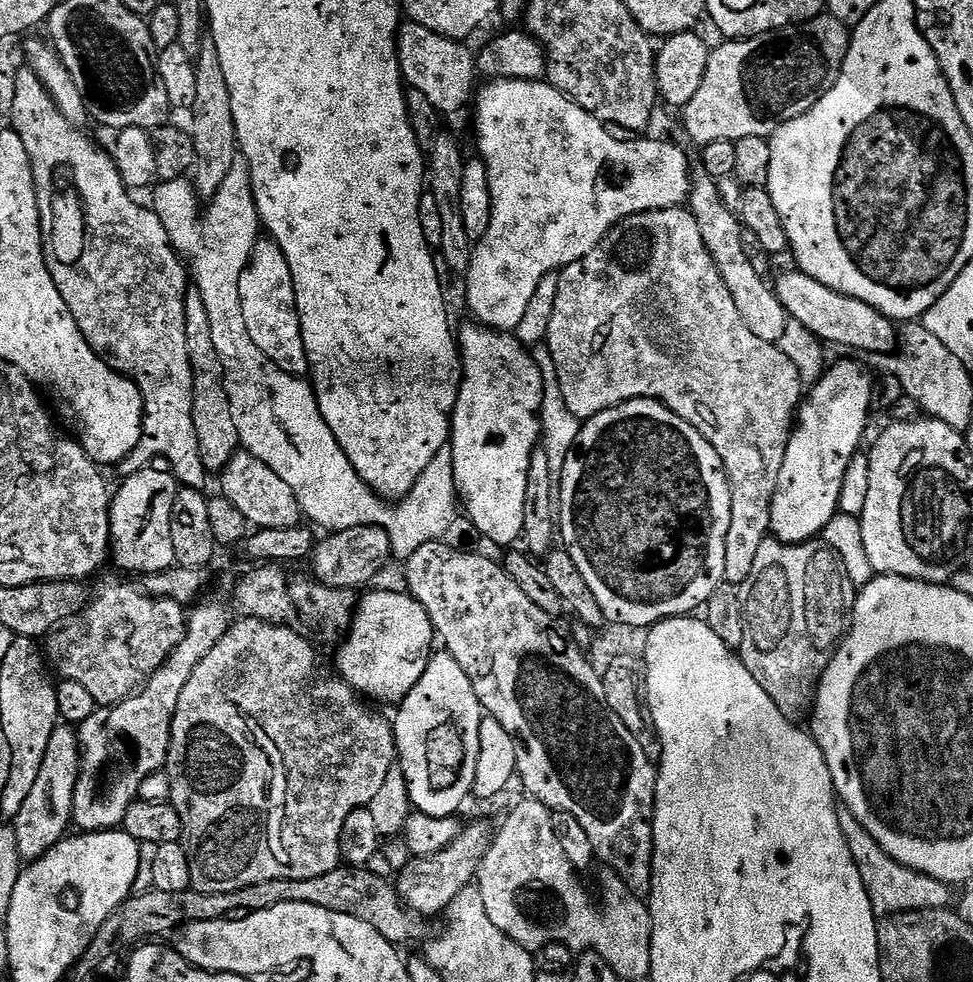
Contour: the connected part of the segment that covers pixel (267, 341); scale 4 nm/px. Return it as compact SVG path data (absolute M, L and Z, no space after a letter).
M271 238L256 241L240 279L240 305L242 318L246 318L246 330L254 346L258 346L258 350L262 350L262 354L266 354L274 366L286 370L286 374L307 377L310 372L308 355L302 342L290 266L280 247Z

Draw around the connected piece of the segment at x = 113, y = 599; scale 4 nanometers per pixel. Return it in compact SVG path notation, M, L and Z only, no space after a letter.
M103 576L95 581L96 593L93 596L91 593L84 609L47 637L46 660L54 672L56 667L57 677L79 682L94 698L96 705L111 706L121 704L137 689L147 684L149 678L164 665L169 654L176 649L178 642L182 642L186 608L173 600L150 596L137 585L136 589L134 585L127 584L116 576Z

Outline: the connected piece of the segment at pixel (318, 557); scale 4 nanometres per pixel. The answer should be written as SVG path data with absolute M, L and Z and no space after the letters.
M354 526L354 530L329 532L325 540L315 545L310 557L311 575L320 584L330 588L363 589L393 559L390 540L386 538L386 530L378 526Z

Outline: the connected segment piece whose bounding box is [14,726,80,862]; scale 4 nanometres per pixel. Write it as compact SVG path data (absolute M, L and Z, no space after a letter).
M57 726L50 738L50 746L46 746L46 758L42 758L42 770L38 770L38 782L34 782L34 790L22 802L22 810L18 810L14 821L16 842L21 861L31 862L45 856L59 840L65 839L70 828L72 817L72 799L74 786L80 773L80 737L71 727Z

